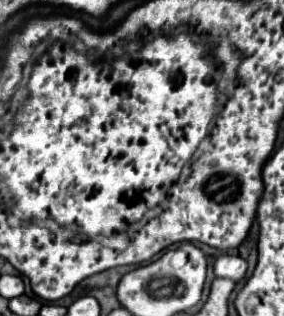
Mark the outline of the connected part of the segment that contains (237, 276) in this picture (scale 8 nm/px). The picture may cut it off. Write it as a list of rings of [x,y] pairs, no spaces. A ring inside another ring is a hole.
[[[222,255],[214,263],[216,277],[226,277],[226,279],[232,279],[232,281],[244,279],[246,269],[248,269],[248,263],[238,255]]]

